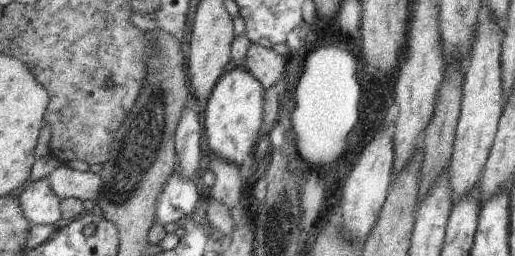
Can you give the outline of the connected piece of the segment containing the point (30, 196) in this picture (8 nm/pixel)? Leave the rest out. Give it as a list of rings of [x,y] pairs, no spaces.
[[[47,178],[29,182],[16,194],[20,210],[31,225],[56,225],[62,219],[60,202]]]

